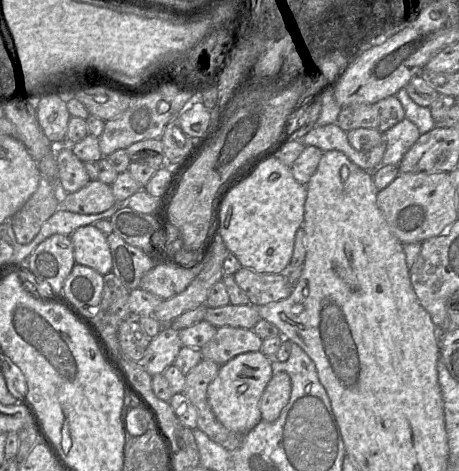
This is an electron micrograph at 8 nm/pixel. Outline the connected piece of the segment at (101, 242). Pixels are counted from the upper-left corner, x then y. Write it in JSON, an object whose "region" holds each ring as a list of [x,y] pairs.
{"region":[[[91,224],[79,227],[69,237],[76,264],[90,267],[102,276],[112,271],[112,256],[107,235]]]}

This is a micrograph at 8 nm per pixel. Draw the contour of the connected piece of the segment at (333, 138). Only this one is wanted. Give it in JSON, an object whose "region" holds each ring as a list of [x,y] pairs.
{"region":[[[336,123],[313,127],[302,138],[296,139],[305,146],[316,146],[323,152],[338,150],[343,152],[353,163],[362,169],[369,170],[365,152],[356,150],[349,142],[347,132]]]}

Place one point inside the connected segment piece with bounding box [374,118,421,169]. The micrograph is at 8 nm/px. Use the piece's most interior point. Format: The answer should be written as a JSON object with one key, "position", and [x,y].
{"position":[401,137]}

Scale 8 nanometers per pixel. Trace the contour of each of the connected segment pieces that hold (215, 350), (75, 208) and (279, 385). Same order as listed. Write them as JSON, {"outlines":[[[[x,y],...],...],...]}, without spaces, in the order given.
{"outlines":[[[[218,327],[214,337],[200,348],[202,359],[224,365],[236,356],[261,351],[263,340],[252,330],[240,327]]],[[[99,180],[90,181],[74,193],[61,194],[60,209],[77,214],[99,214],[117,204],[111,185]]],[[[286,372],[274,374],[260,399],[262,420],[274,422],[280,416],[291,396],[291,379]]]]}

